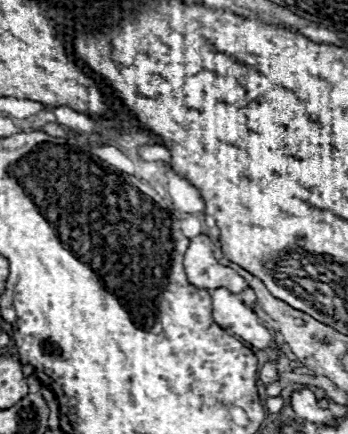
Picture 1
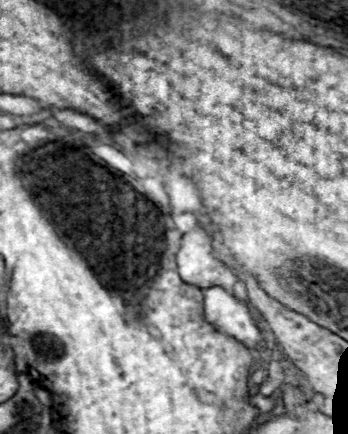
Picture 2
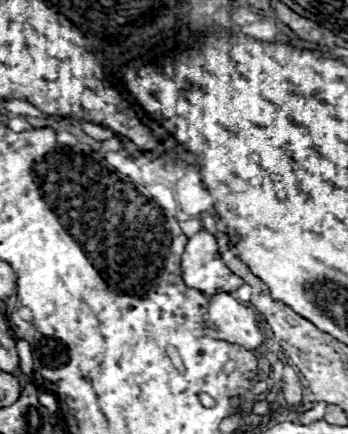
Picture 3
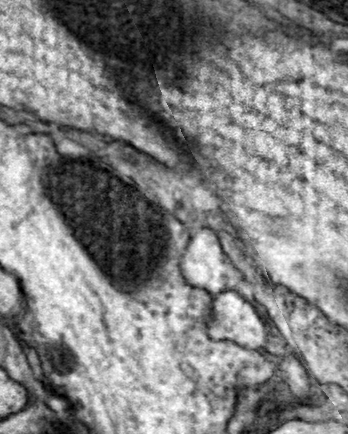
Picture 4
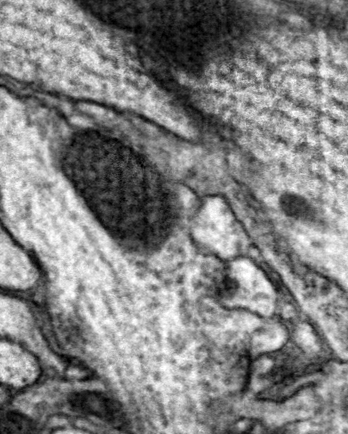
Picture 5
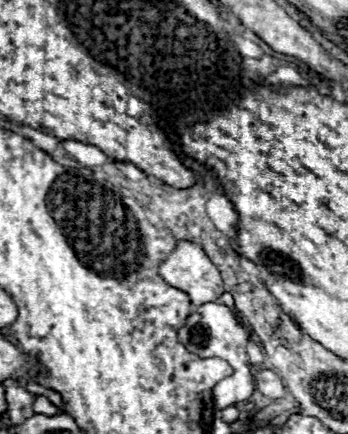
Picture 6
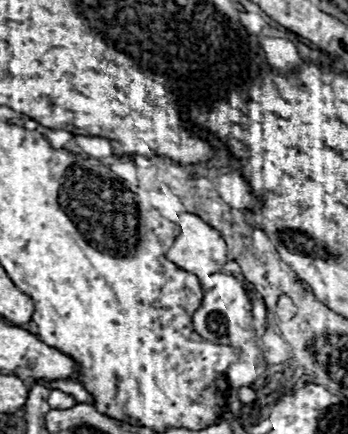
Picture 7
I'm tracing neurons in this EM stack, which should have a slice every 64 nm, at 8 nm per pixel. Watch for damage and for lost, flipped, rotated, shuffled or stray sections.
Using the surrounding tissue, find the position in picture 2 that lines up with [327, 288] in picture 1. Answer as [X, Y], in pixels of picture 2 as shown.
[320, 290]

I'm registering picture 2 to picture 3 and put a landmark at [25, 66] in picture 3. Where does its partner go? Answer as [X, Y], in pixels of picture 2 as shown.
[16, 62]

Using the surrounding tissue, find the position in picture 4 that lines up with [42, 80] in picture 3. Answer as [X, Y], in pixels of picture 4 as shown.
[39, 86]

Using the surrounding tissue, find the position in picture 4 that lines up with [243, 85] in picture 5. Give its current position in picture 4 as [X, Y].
[228, 104]

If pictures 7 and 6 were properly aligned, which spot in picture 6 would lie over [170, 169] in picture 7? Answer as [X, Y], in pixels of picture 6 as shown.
[167, 195]

